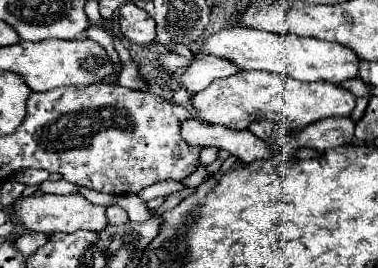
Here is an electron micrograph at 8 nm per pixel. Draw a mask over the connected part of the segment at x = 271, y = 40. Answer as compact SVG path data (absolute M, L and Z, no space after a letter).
M252 28L218 30L208 40L204 40L200 50L194 52L194 58L210 54L234 62L240 70L266 70L266 72L286 74L302 82L332 82L332 84L340 84L344 80L354 78L358 74L358 62L360 62L360 58L352 50L334 42L300 38L300 36L280 36Z

